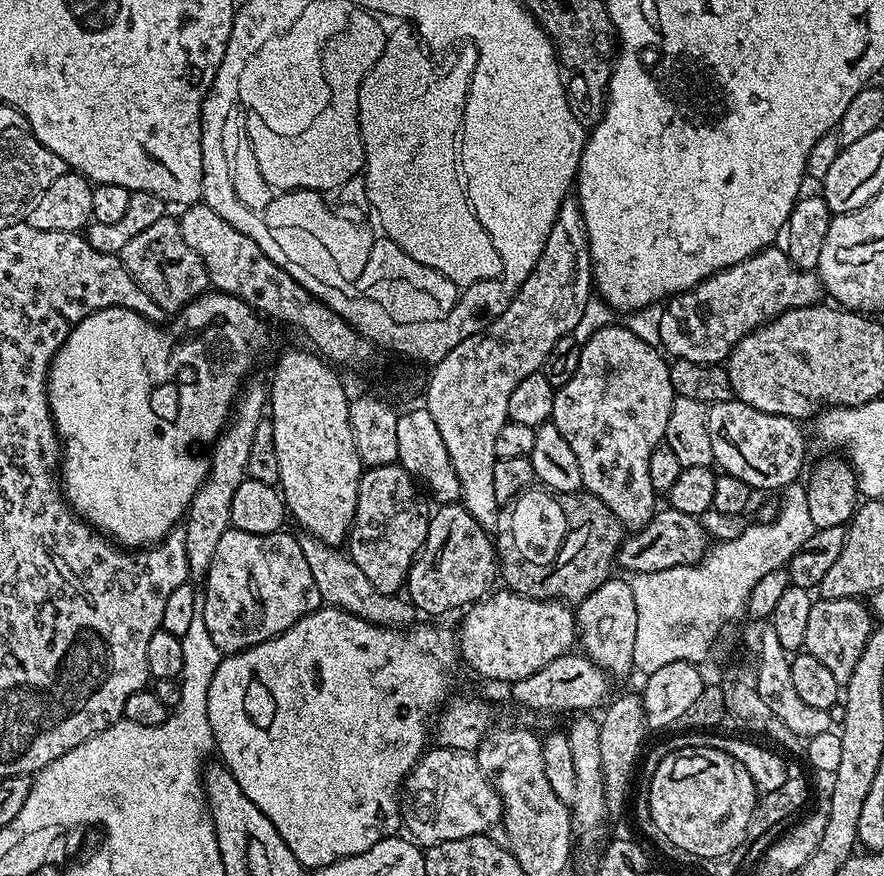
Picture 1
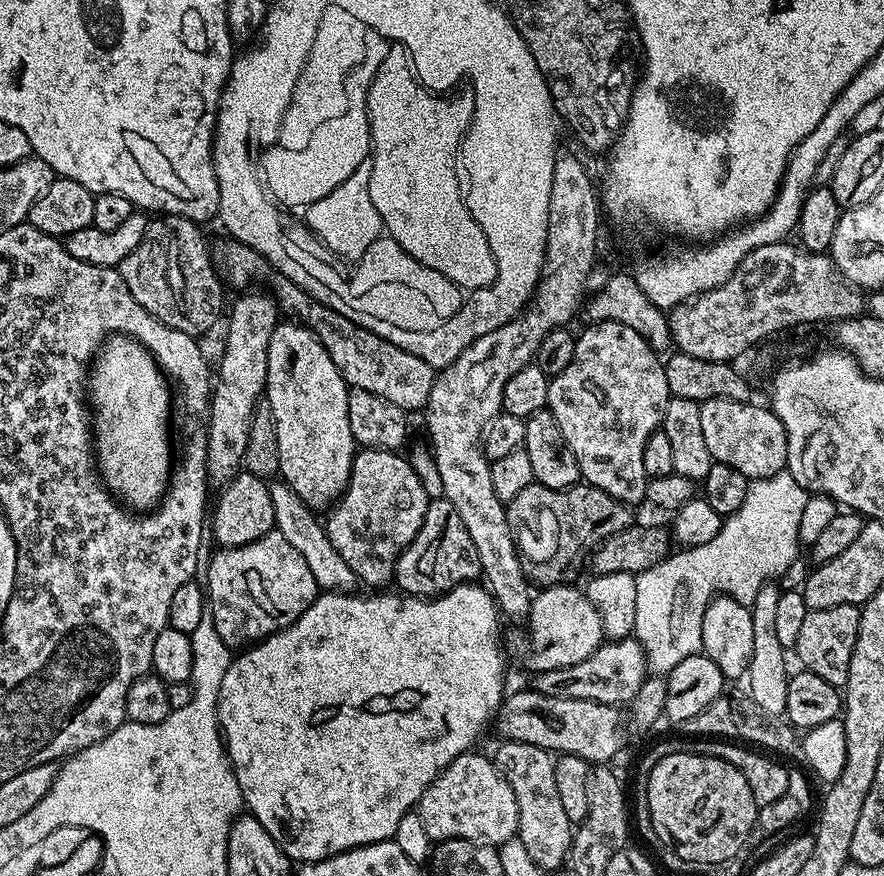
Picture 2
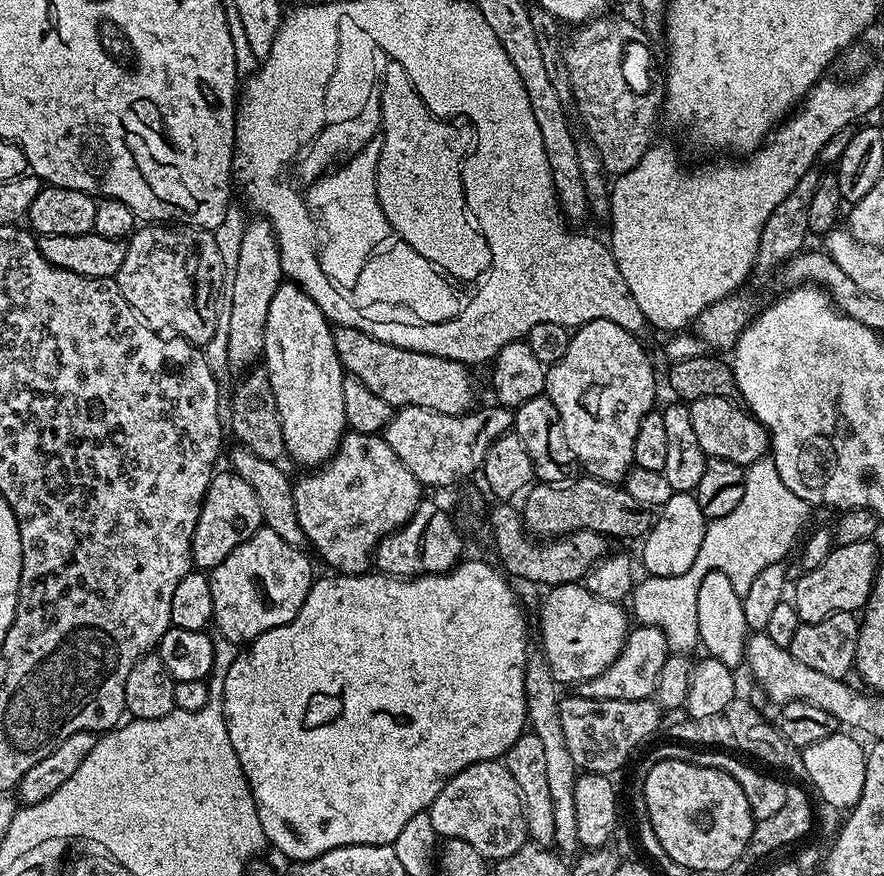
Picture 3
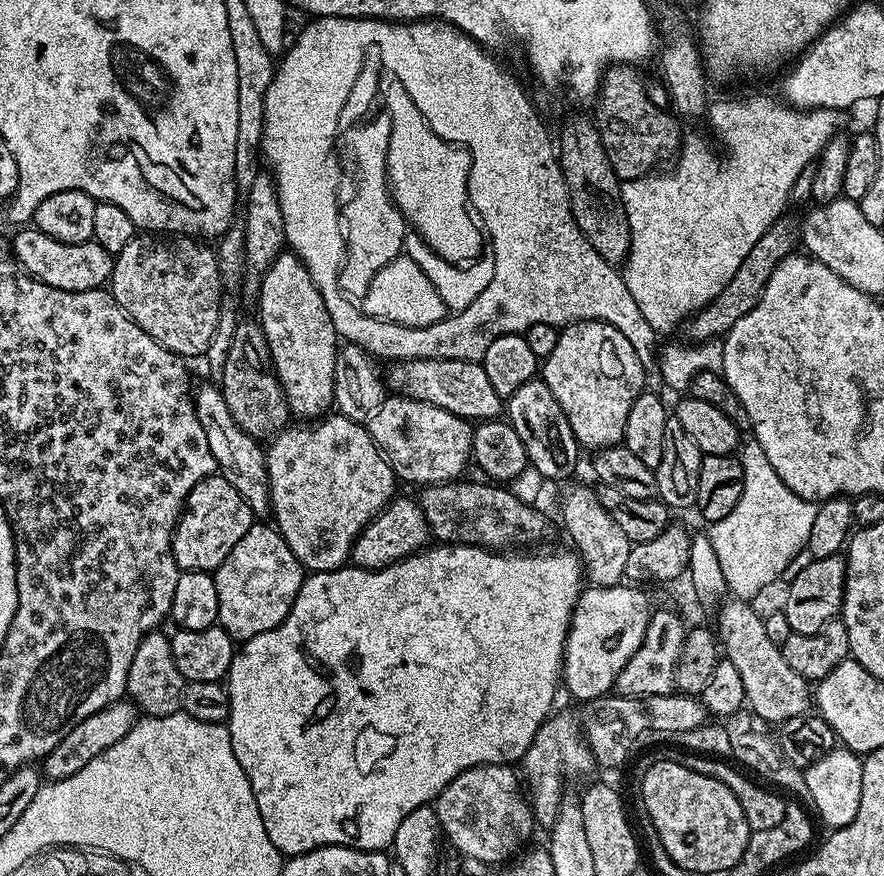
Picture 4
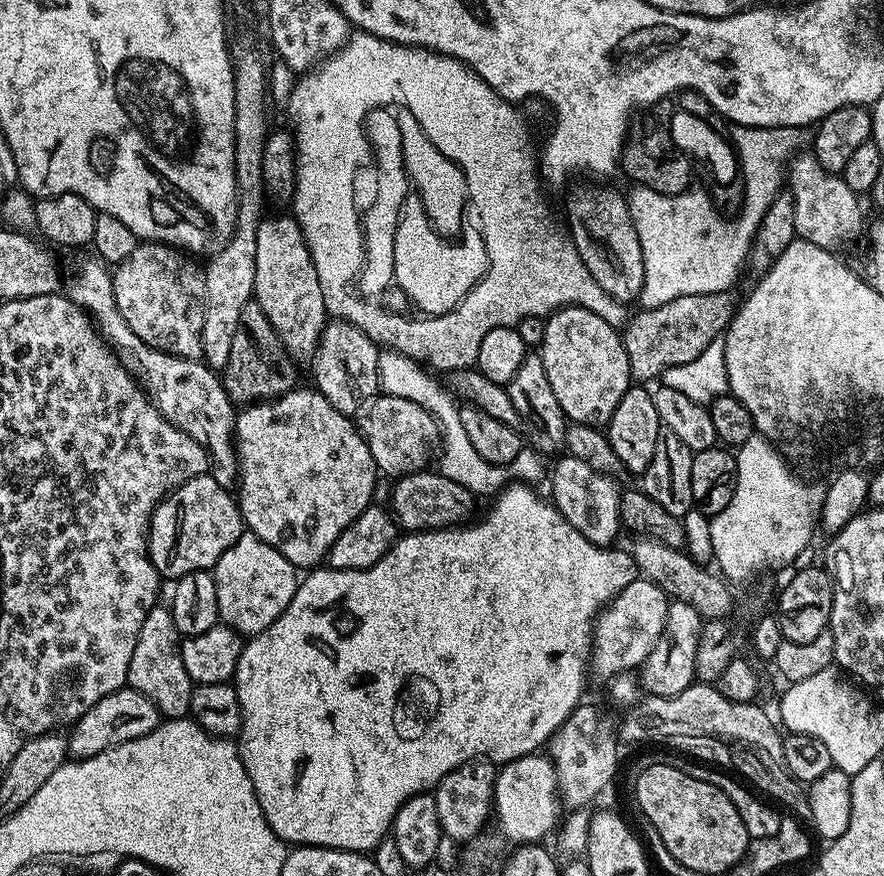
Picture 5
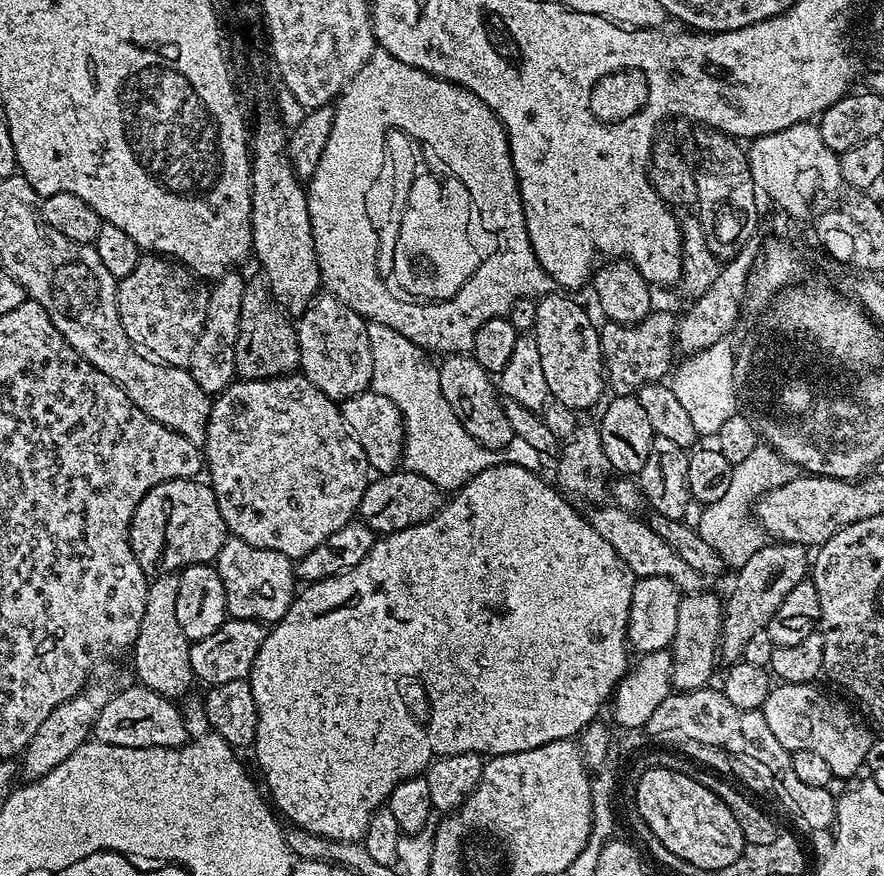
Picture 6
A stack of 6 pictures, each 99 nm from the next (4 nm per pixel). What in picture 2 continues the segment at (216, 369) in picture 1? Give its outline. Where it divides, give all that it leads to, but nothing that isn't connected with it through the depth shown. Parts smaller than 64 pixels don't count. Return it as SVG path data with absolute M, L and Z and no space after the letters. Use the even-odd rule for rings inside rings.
M119 334L109 335L102 347L97 351L90 365L90 408L94 413L94 459L98 465L98 471L108 489L113 494L118 494L129 509L151 510L164 499L164 493L168 490L168 481L172 479L172 469L174 467L174 455L172 456L172 440L168 437L168 415L174 408L174 396L170 391L170 381L156 365L156 360L148 353L148 349L143 348L137 340L129 336Z

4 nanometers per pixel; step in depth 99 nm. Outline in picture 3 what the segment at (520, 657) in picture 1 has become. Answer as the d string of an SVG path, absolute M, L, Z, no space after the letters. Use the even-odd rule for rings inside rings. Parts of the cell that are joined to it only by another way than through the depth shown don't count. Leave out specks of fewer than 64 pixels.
M583 583L557 584L547 589L548 597L544 600L544 605L540 608L540 640L544 659L547 660L552 668L552 673L557 685L572 684L579 685L582 680L589 680L614 662L622 650L625 640L628 639L630 631L630 616L627 611L623 612L620 604L610 602L606 598L598 598L589 588L584 587Z

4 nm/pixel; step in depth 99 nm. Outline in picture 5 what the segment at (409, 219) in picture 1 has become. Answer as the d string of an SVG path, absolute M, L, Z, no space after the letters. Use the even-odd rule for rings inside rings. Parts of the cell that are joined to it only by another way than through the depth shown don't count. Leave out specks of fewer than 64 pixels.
M403 110L396 112L398 130L402 134L402 158L404 168L414 192L420 196L422 206L428 215L430 223L444 237L456 238L461 235L460 227L464 224L464 208L469 207L468 187L462 170L430 138L426 138L426 130L418 126L418 118Z

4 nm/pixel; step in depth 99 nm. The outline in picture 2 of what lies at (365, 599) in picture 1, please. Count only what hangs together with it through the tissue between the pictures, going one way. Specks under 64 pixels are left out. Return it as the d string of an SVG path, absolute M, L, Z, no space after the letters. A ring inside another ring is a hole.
M269 483L268 489L270 490L270 502L274 502L275 531L280 532L282 538L286 538L286 542L290 542L294 550L298 550L298 554L302 554L306 566L310 566L310 574L314 574L317 589L324 592L355 593L358 581L354 570L350 570L350 566L342 562L342 554L334 550L334 542L330 542L327 527L321 521L319 524L312 517L315 516L313 509L309 508L306 502L302 502L302 498L298 498L298 494L294 494L294 490L290 490L290 486L286 483Z

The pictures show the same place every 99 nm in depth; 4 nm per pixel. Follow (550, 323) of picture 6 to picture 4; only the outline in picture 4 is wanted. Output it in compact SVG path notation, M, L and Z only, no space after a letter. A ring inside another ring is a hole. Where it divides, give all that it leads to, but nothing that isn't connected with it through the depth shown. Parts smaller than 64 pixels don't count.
M601 320L563 325L558 346L542 361L542 379L550 386L550 394L558 398L576 443L584 450L613 448L623 441L630 406L645 391L644 378L644 367L634 354L634 346L614 326Z

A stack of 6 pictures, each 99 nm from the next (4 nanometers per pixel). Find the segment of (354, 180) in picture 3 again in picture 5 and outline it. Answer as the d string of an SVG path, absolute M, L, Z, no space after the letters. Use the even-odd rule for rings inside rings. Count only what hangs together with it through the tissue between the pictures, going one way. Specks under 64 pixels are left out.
M391 107L375 108L366 114L364 137L368 140L374 164L376 160L376 197L373 198L372 205L368 209L365 207L362 212L364 269L358 277L358 292L364 298L380 298L394 284L394 232L398 227L403 202L410 193L410 181L402 158L402 134L398 130L398 118Z

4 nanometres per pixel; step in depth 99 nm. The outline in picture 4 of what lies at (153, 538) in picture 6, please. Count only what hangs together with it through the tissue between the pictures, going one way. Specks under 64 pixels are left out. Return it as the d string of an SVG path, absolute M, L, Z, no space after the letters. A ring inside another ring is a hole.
M207 476L194 486L194 490L190 490L180 521L172 532L174 562L185 572L215 573L216 568L226 562L226 554L242 542L242 534L246 534L253 523L252 511L250 506L246 506L242 494L238 494L224 476Z

